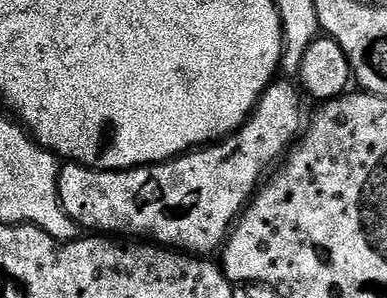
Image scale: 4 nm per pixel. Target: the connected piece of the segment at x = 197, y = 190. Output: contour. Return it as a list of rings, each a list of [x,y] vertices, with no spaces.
[[[272,82],[251,118],[234,135],[166,163],[131,167],[127,171],[95,171],[68,162],[59,173],[59,200],[65,213],[91,233],[150,237],[156,244],[196,257],[218,252],[265,176],[286,156],[304,130],[304,100],[296,84],[279,82]]]

